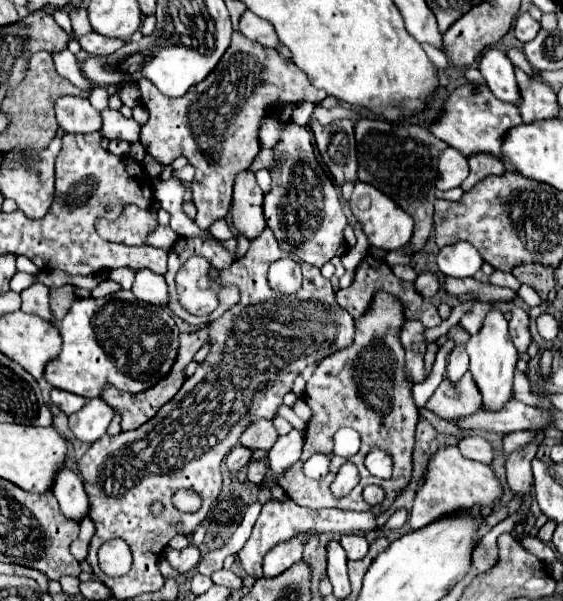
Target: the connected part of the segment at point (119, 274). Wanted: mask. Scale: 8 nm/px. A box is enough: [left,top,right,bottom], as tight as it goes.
[109,268,137,290]

